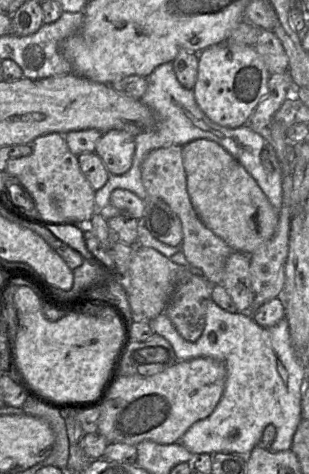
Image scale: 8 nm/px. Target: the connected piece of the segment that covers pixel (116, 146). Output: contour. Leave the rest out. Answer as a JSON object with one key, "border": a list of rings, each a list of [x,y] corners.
{"border":[[[112,129],[104,132],[95,144],[94,153],[99,156],[111,175],[122,175],[132,165],[135,136]]]}

